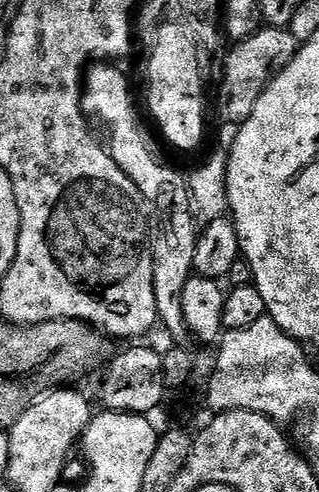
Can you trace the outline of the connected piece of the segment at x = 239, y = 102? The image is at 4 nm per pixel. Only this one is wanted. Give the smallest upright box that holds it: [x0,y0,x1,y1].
[217,26,299,126]

